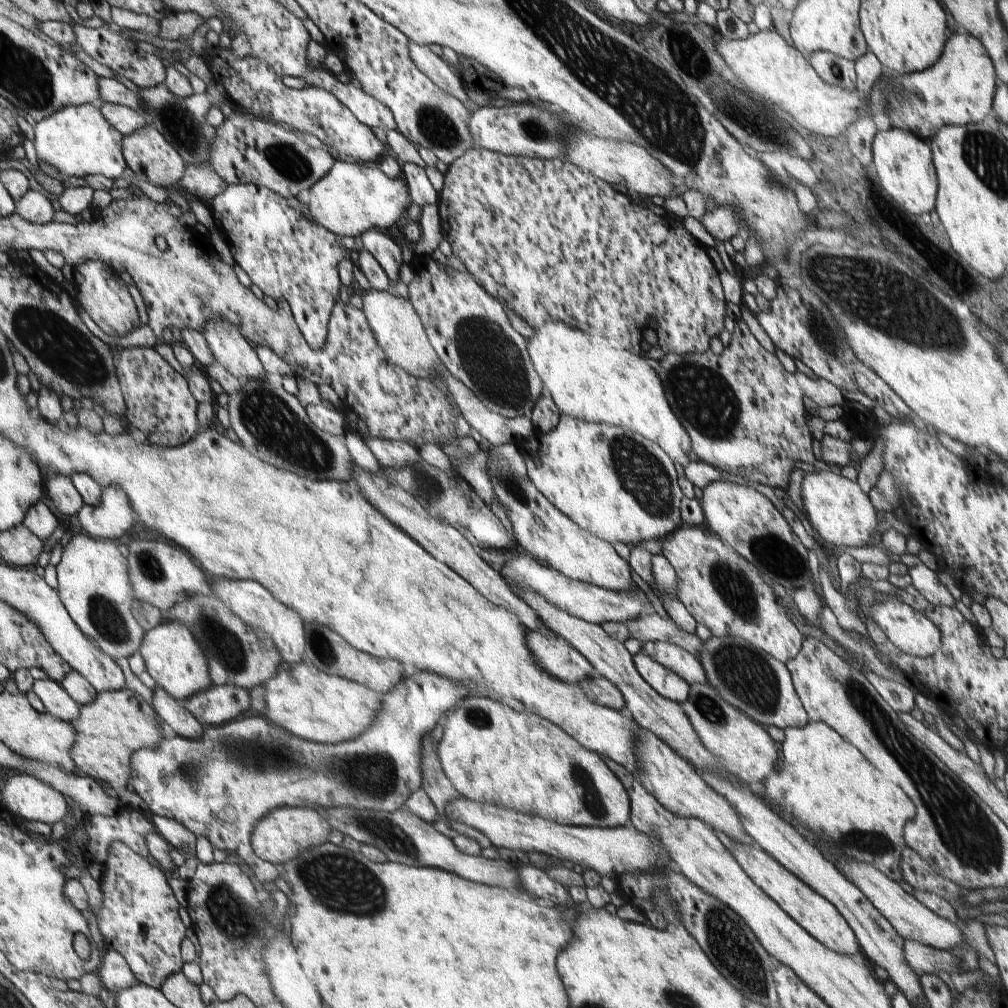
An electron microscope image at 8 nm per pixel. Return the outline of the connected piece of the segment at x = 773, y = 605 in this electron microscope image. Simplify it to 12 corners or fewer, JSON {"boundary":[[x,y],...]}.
{"boundary":[[683,522],[659,544],[711,636],[783,664],[803,634],[761,574]]}

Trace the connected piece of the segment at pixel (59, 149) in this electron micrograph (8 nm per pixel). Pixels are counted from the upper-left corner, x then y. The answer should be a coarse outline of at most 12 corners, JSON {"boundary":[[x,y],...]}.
{"boundary":[[97,104],[35,122],[37,162],[63,180],[127,168]]}

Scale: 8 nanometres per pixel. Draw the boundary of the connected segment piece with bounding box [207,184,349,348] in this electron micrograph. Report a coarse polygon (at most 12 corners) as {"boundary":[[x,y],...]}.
{"boundary":[[227,184],[207,202],[249,282],[327,342],[349,252],[283,196]]}

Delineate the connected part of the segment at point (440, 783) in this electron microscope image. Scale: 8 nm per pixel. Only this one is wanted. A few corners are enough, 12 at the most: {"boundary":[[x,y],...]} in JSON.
{"boundary":[[423,740],[421,788],[443,808],[459,798],[439,766],[437,748]]}

